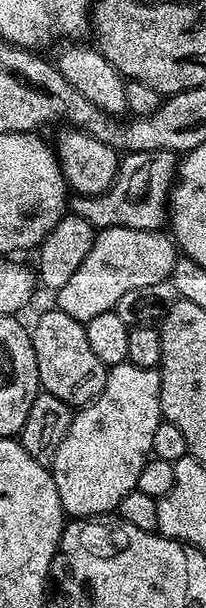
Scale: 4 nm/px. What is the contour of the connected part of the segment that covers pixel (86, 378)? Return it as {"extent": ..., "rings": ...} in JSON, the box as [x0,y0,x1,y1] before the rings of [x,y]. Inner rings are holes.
{"extent":[30,309,110,409],"rings":[[[46,309],[39,314],[36,323],[31,324],[30,334],[34,357],[38,361],[40,385],[47,394],[58,397],[58,401],[66,401],[73,409],[87,407],[89,403],[99,399],[110,368],[98,361],[98,356],[86,337],[85,324],[74,321],[70,313]]]}

